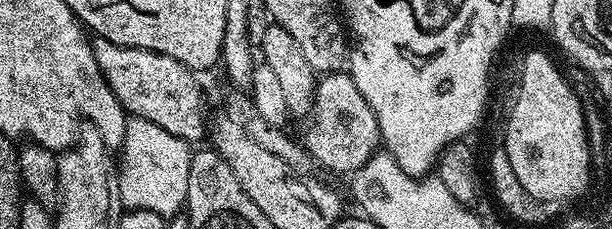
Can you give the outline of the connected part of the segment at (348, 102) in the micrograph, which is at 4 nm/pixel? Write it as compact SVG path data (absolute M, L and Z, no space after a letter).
M349 72L325 74L315 84L312 116L309 121L306 134L300 137L301 144L317 164L319 161L324 168L331 169L334 173L353 175L357 169L364 167L364 163L368 163L370 157L379 152L376 115L372 107L368 107L368 99L360 95L360 87L356 87Z

